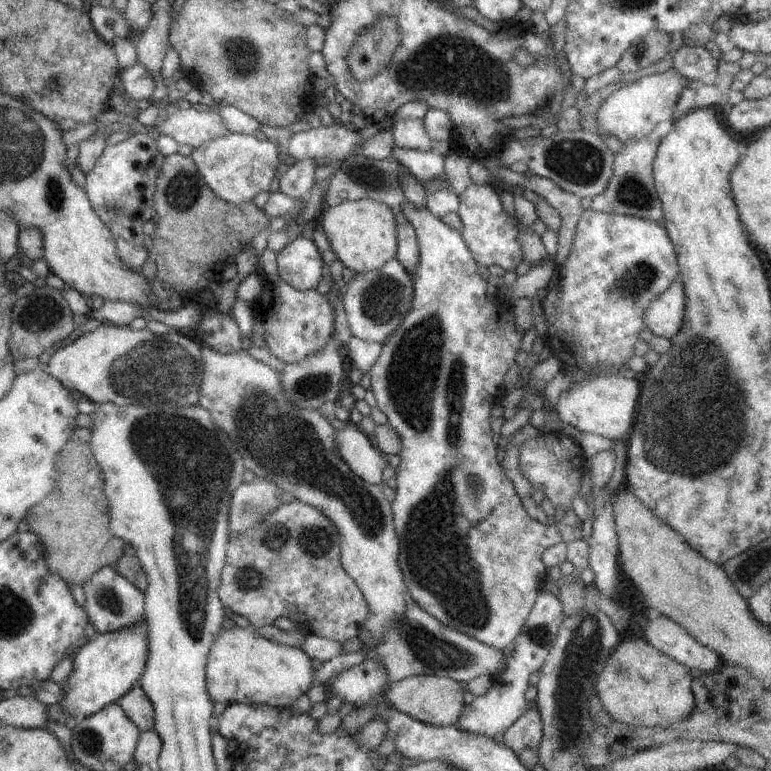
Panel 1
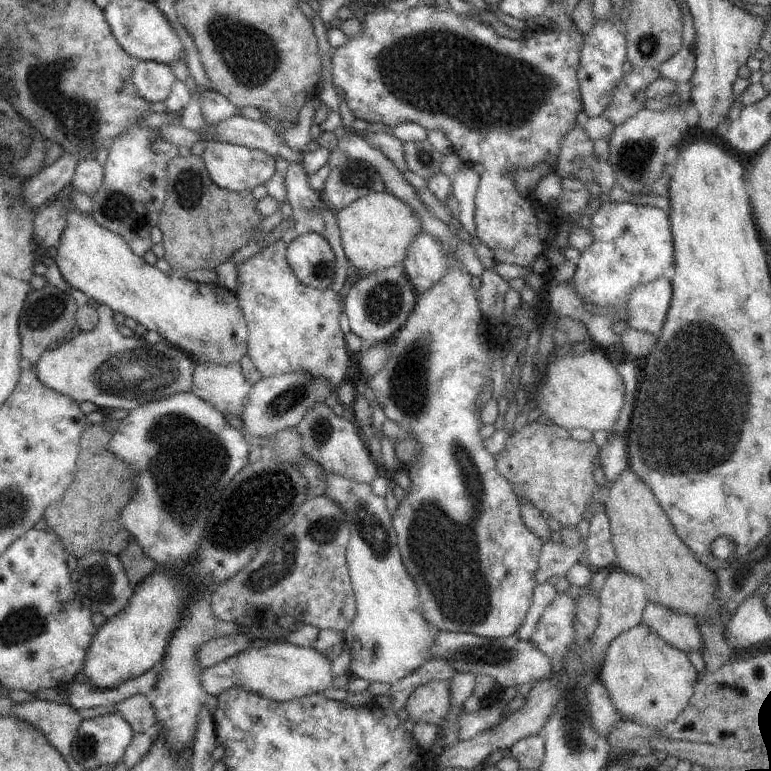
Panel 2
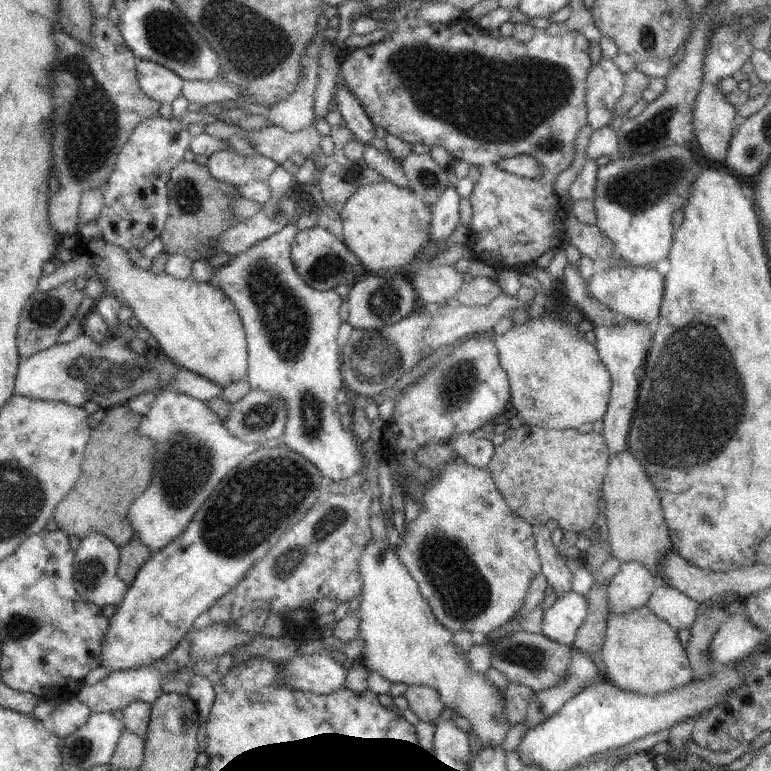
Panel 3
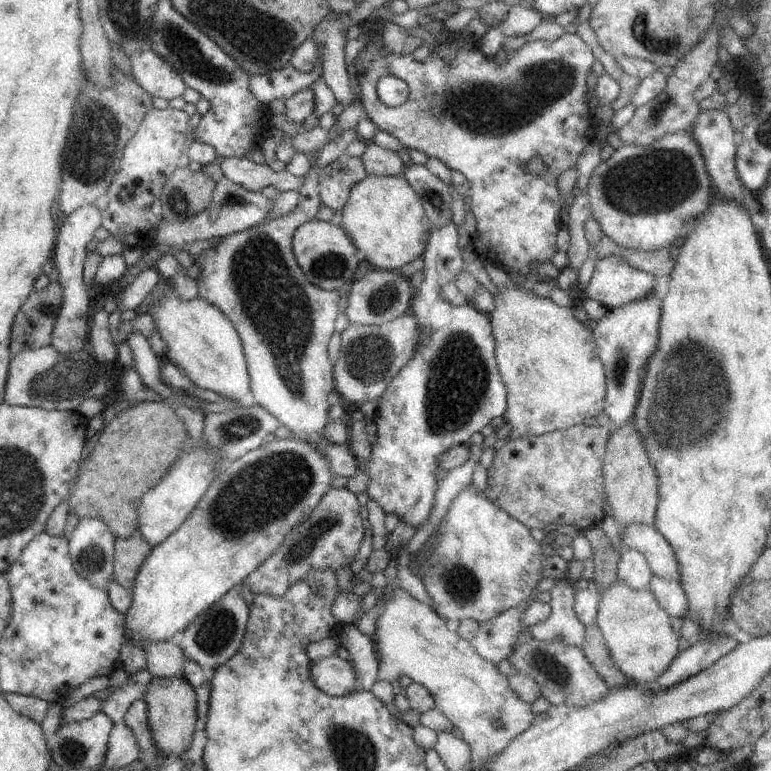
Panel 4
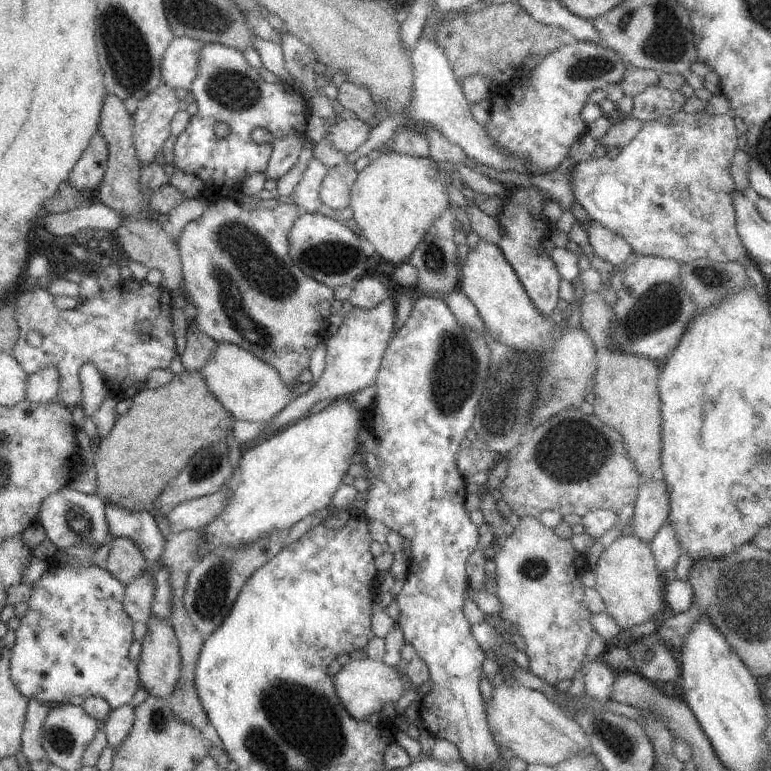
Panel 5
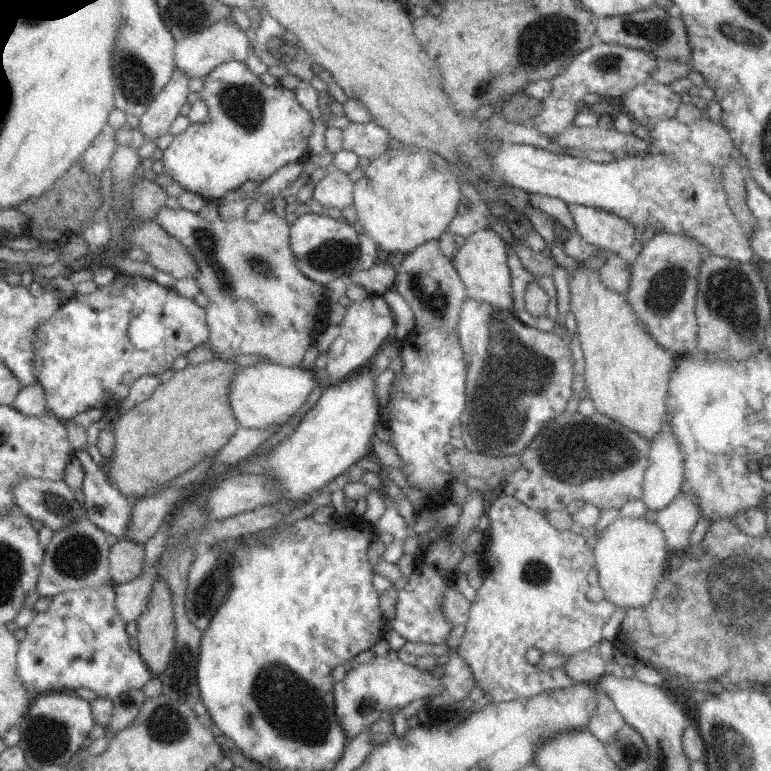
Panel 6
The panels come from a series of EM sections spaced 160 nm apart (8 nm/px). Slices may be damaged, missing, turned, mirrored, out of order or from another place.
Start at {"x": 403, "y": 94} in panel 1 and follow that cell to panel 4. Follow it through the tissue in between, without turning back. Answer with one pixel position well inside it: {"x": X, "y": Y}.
{"x": 486, "y": 121}

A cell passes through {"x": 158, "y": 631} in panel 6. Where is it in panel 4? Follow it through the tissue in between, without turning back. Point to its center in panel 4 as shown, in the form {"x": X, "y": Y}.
{"x": 171, "y": 712}

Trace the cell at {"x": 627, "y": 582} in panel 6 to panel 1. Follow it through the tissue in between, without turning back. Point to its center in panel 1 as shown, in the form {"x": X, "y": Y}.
{"x": 638, "y": 687}

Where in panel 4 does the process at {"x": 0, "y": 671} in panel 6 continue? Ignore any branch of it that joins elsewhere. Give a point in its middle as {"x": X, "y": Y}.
{"x": 1, "y": 749}

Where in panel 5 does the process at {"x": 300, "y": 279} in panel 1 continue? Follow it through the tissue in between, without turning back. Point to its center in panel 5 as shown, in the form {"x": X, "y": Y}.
{"x": 321, "y": 246}

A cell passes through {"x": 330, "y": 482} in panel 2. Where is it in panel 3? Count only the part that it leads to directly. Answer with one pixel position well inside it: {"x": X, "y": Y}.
{"x": 401, "y": 641}

